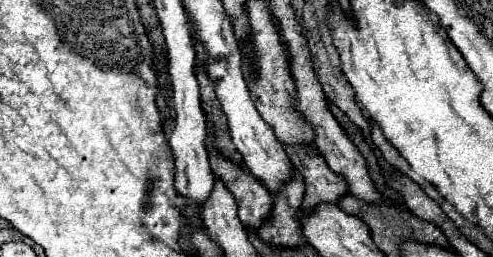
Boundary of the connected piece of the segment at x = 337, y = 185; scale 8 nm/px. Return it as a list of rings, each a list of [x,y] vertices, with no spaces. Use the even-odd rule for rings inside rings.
[[[285,145],[285,151],[293,155],[293,163],[305,181],[305,213],[311,213],[321,203],[339,203],[341,195],[347,193],[347,183],[327,167],[321,155],[313,155],[309,149],[297,151],[297,147],[289,145]]]

